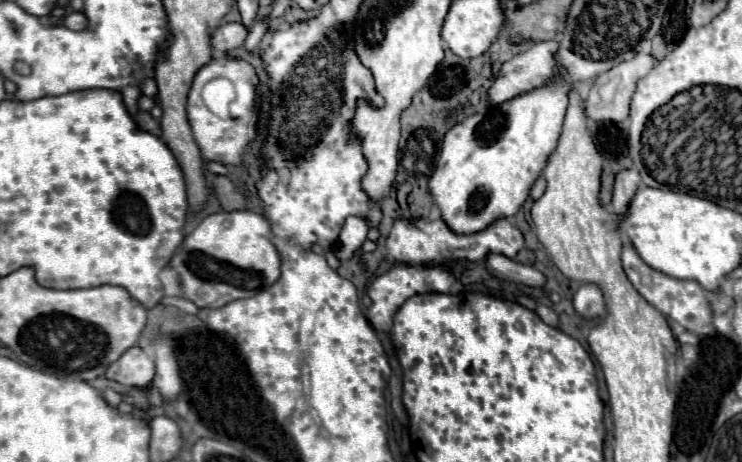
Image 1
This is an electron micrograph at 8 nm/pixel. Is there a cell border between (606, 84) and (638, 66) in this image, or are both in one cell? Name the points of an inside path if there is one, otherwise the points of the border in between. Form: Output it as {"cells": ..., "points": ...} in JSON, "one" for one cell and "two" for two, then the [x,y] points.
{"cells":"one","points":[[616,73]]}

